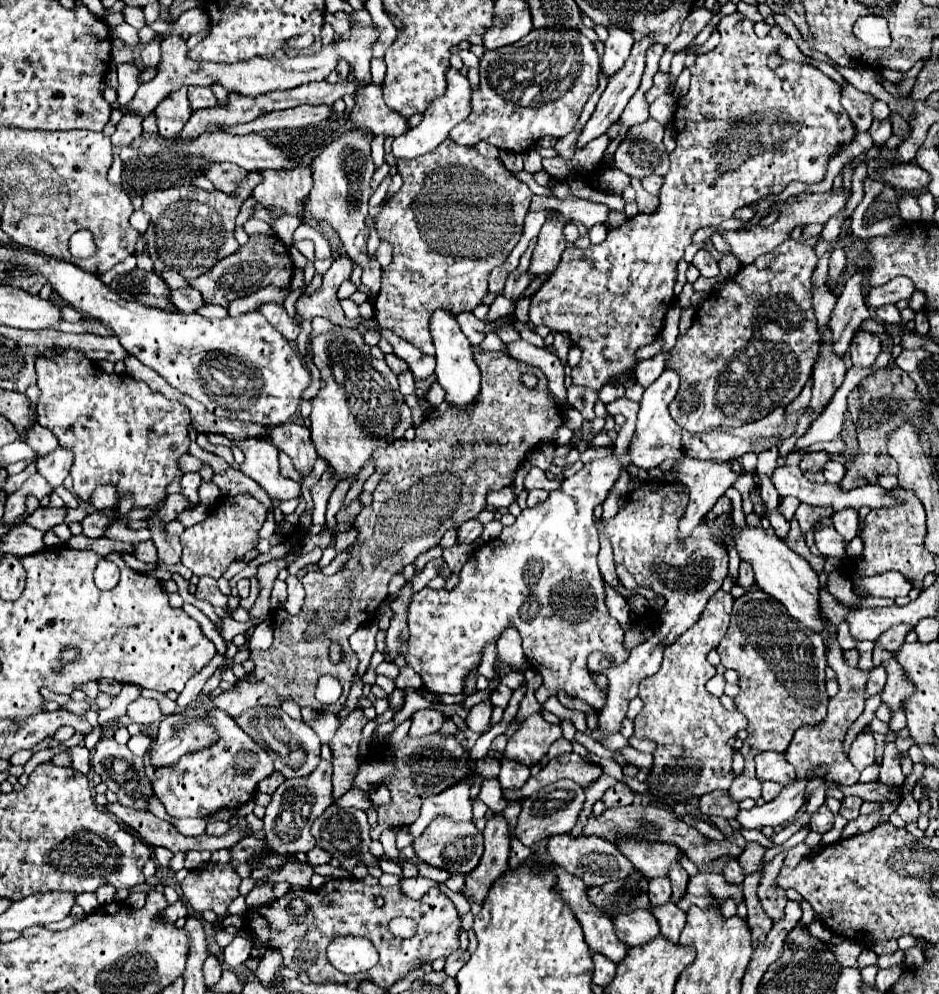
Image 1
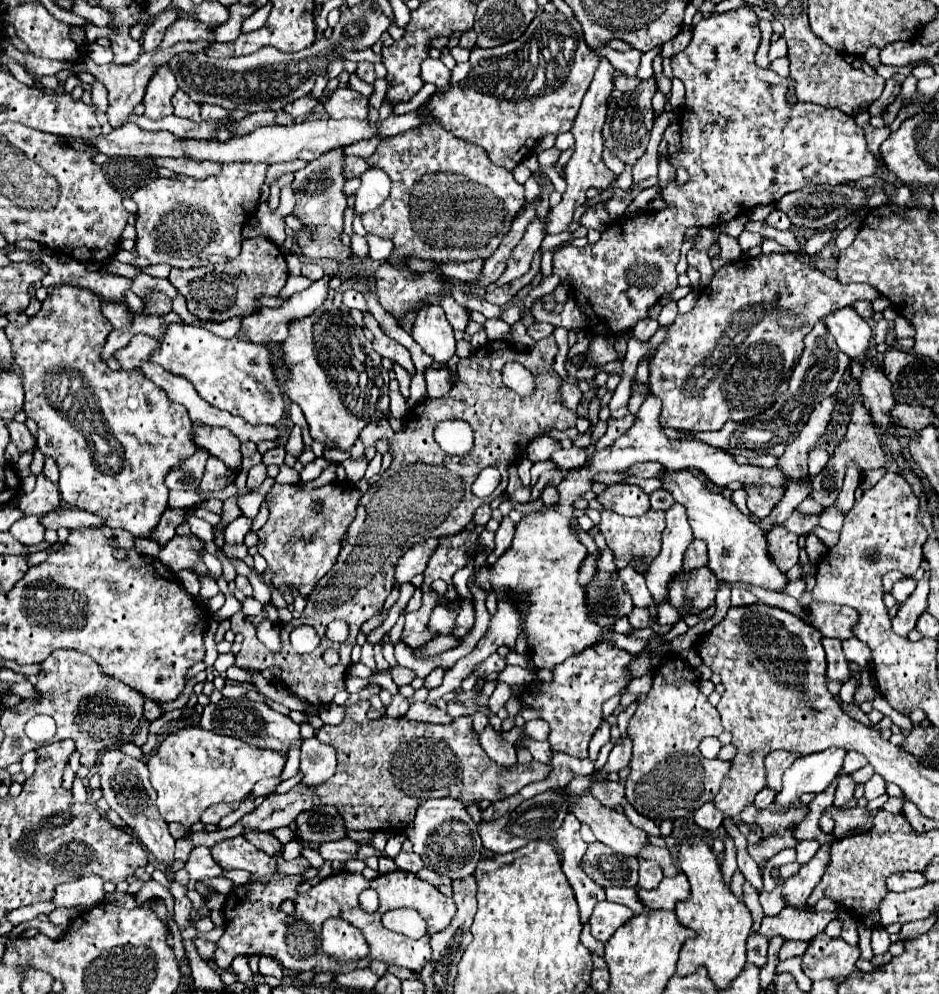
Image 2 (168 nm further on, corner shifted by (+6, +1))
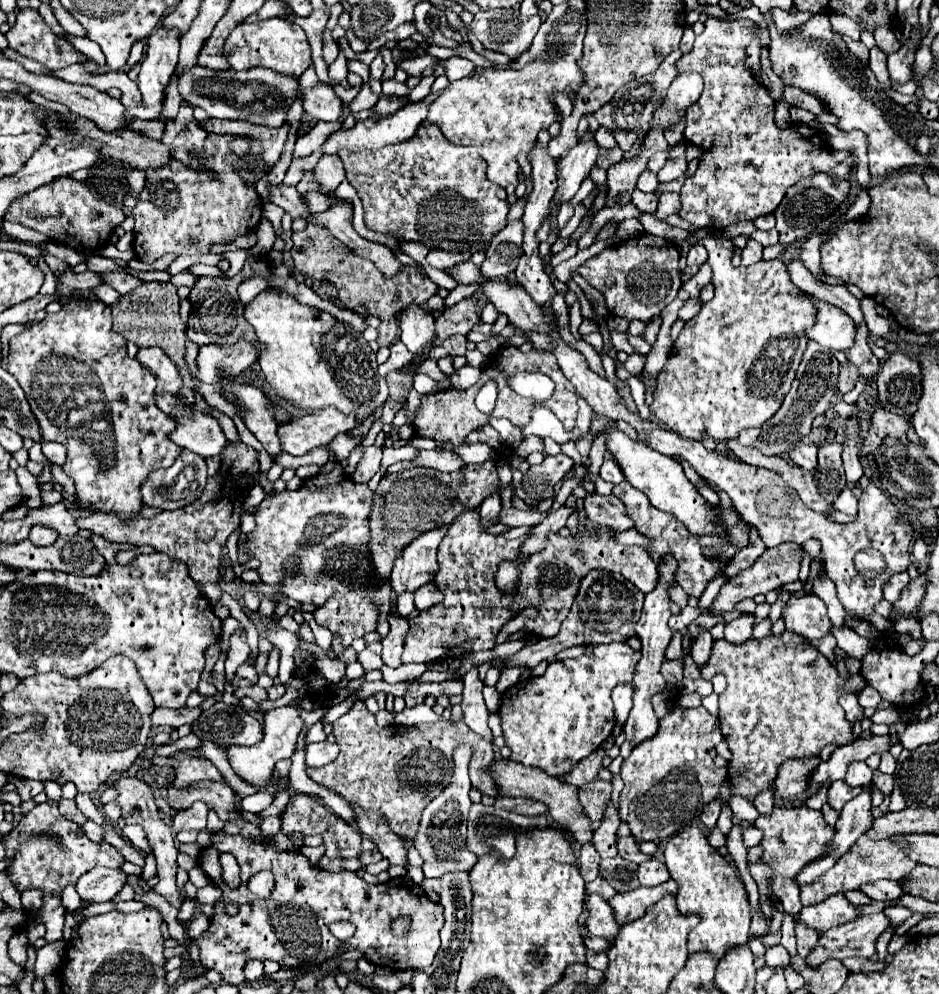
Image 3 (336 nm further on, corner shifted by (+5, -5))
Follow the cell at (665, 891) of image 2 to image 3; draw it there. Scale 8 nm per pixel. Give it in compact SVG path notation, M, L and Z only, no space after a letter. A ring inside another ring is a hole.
M667 880L665 884L659 884L655 888L639 886L635 890L631 890L631 892L623 892L623 894L619 892L619 894L615 894L615 898L609 900L609 904L615 910L619 924L623 926L627 922L643 918L647 908L651 904L659 902L667 894L677 894L677 882L675 880Z

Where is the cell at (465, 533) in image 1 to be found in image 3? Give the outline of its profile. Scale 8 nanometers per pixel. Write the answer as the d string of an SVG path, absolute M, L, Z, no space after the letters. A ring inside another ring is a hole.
M493 494L493 496L485 498L483 504L481 504L481 508L479 508L479 512L481 512L481 518L497 522L499 512L501 512L501 498L499 498L499 494Z

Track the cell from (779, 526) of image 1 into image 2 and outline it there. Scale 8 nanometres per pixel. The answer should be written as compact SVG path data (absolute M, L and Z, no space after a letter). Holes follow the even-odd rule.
M774 526L774 530L770 530L770 534L766 536L768 554L778 570L784 574L799 560L798 538L796 534L790 534L784 526Z

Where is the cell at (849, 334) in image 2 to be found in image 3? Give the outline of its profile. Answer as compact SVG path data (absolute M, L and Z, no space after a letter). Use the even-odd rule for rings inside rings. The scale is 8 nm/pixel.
M817 298L813 302L819 308L819 314L815 326L807 330L807 336L831 350L847 352L849 348L853 348L857 328L851 316L847 316L847 312L839 312L839 308Z

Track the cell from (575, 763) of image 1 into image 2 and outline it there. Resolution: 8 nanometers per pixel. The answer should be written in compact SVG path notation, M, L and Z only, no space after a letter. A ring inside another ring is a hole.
M358 702L346 708L340 724L322 726L318 730L316 736L320 741L338 750L336 774L328 782L314 788L298 784L288 794L266 796L256 810L234 826L216 832L194 832L188 838L194 846L214 846L216 842L244 834L246 828L272 832L280 826L288 826L302 810L310 810L318 804L336 806L346 822L346 830L392 830L388 834L398 834L410 826L418 802L426 798L458 794L466 806L484 798L490 802L504 800L520 792L526 784L544 780L552 770L550 764L540 764L536 760L528 766L498 766L482 750L470 716L454 718L450 724L426 724L408 718L370 720L366 716L368 710L370 702Z

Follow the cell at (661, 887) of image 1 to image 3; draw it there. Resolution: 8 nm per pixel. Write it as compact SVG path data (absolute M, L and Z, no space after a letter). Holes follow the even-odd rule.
M649 860L649 862L643 862L637 870L637 876L639 876L639 882L643 886L657 886L657 884L663 884L669 880L669 872L667 872L667 866L659 860Z

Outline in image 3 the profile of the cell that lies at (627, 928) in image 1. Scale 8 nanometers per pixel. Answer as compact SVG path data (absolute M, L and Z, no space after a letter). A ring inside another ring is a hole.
M591 894L587 898L587 908L589 908L589 918L587 918L589 932L605 938L607 942L615 940L621 926L615 920L613 908L603 898L599 898L597 894Z

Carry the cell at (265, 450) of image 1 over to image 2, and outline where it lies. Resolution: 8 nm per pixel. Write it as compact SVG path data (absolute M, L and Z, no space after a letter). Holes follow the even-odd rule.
M198 426L194 430L194 436L196 436L196 444L202 450L220 458L228 468L240 466L242 460L240 440L234 434L230 434L230 430L218 426Z

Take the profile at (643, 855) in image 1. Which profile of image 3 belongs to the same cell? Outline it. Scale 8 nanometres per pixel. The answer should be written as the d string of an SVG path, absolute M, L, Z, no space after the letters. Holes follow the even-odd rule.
M499 760L491 766L491 770L493 770L493 778L499 786L501 796L519 796L519 798L531 798L531 800L543 802L553 822L557 822L567 834L571 834L575 842L591 844L591 836L593 836L591 820L579 804L577 786L571 786L555 776L547 776L547 772L539 772L539 768L527 768L525 764L515 764L513 760Z

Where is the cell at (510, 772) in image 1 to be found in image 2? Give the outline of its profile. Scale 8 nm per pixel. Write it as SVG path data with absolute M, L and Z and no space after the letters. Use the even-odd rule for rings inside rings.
M486 724L480 732L480 744L486 754L498 762L500 766L514 766L516 764L516 750L510 742L502 738L502 732L496 730L492 724Z

